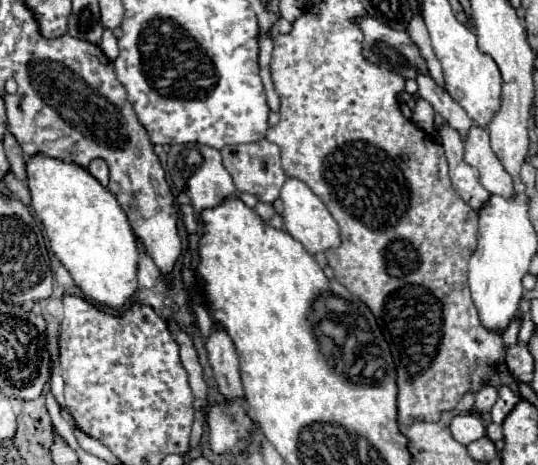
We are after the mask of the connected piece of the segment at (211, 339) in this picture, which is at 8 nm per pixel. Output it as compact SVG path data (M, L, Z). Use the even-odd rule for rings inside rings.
M213 325L211 335L205 339L205 349L207 349L209 365L219 383L219 391L225 395L225 399L243 397L237 351L225 329Z

